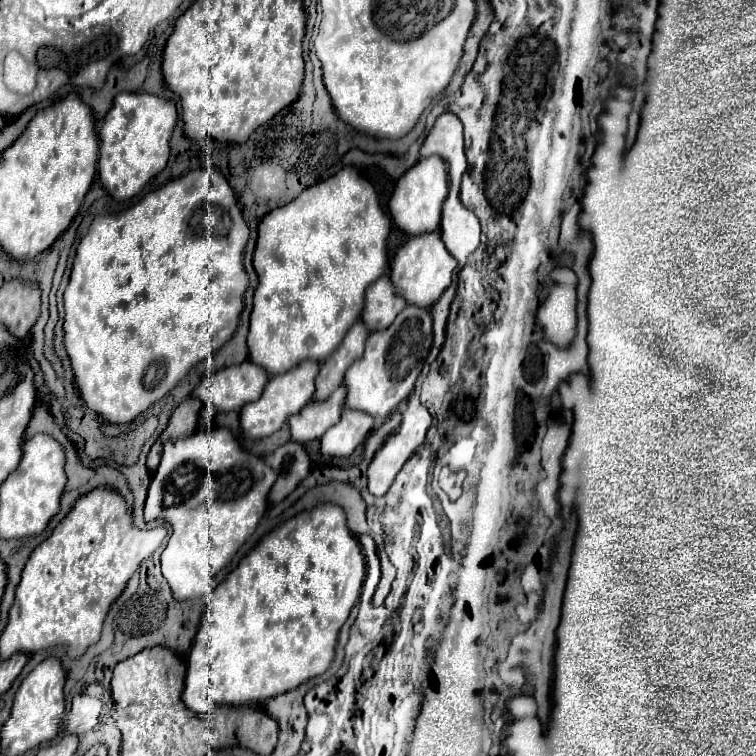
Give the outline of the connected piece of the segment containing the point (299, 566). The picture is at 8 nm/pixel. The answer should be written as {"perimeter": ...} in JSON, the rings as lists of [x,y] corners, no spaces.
{"perimeter":[[[323,504],[273,528],[211,592],[209,616],[201,620],[201,628],[191,646],[183,702],[187,706],[191,704],[189,708],[199,708],[199,698],[215,704],[243,706],[269,700],[323,674],[335,660],[339,630],[361,594],[363,578],[365,558],[339,506]]]}

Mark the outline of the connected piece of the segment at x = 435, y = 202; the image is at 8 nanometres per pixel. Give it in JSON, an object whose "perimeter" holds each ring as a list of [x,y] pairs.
{"perimeter":[[[431,156],[425,160],[419,160],[411,170],[407,170],[389,200],[389,212],[397,224],[399,230],[419,236],[425,232],[437,232],[441,224],[441,204],[447,196],[449,184],[447,184],[447,168],[445,162],[439,156]]]}

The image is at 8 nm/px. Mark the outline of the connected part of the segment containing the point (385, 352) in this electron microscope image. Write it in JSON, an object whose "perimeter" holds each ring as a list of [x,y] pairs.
{"perimeter":[[[407,306],[397,320],[381,332],[371,332],[365,344],[365,354],[361,360],[355,360],[345,372],[347,398],[345,408],[365,412],[377,422],[385,420],[397,406],[409,398],[415,380],[423,368],[423,362],[433,344],[433,320],[427,308]]]}

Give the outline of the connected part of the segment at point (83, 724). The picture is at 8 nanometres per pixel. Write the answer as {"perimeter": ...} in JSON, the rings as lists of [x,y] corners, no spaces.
{"perimeter":[[[77,694],[73,698],[71,710],[65,716],[67,730],[75,736],[89,732],[99,722],[101,708],[103,708],[103,702],[99,698],[93,698],[87,694]]]}

